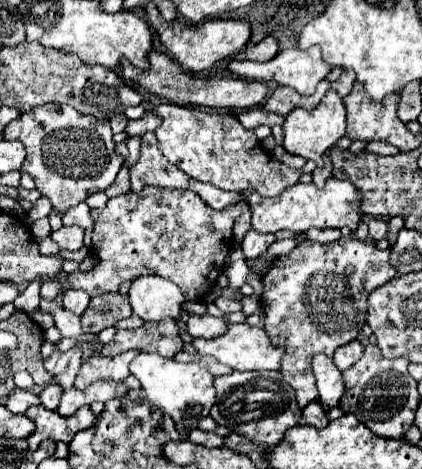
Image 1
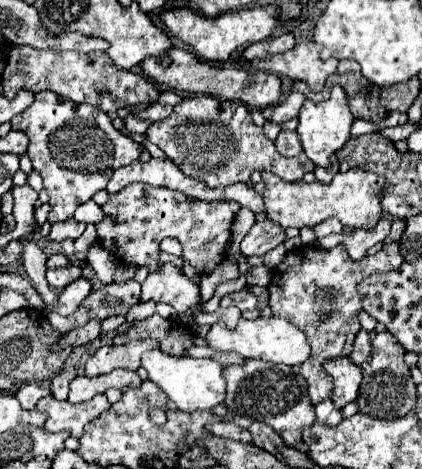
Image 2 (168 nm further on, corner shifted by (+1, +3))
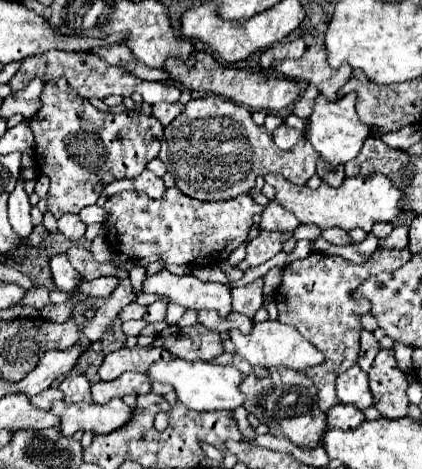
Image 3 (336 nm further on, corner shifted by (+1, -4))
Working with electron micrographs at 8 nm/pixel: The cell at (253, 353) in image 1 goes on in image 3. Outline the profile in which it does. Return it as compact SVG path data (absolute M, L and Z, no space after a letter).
M278 321L254 323L254 329L252 329L250 335L244 335L238 329L232 329L230 339L236 345L236 353L242 355L250 365L288 367L288 369L294 369L294 371L304 371L308 367L324 363L324 355L312 343L308 343L292 325L284 325L284 323L278 323Z

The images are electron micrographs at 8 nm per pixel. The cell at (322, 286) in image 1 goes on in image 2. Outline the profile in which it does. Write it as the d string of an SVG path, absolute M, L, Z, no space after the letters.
M396 242L384 244L378 254L364 256L362 260L352 260L342 244L334 246L332 250L308 246L308 256L304 248L298 248L298 252L290 250L286 258L272 270L272 282L268 286L272 314L296 324L306 334L312 348L310 358L300 364L296 372L306 378L308 396L314 406L332 394L332 378L324 372L322 362L326 358L348 356L352 352L352 342L360 330L358 312L362 308L358 284L372 272L380 272L376 270L380 268L376 266L376 258L402 258L402 254Z

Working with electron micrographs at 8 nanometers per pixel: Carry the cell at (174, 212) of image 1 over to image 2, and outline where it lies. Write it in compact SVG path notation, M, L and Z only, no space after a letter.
M130 184L102 206L106 218L96 224L100 246L120 254L124 252L124 264L146 266L150 272L162 268L160 242L164 238L176 238L182 244L184 260L198 272L212 272L224 258L224 250L230 238L230 228L240 206L236 202L202 202L170 188L152 188L148 184Z

